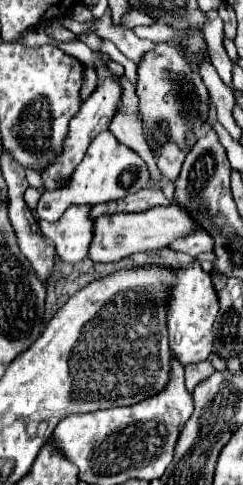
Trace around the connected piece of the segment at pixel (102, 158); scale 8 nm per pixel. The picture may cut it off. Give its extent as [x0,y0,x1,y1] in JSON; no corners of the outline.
[36,131,150,221]

